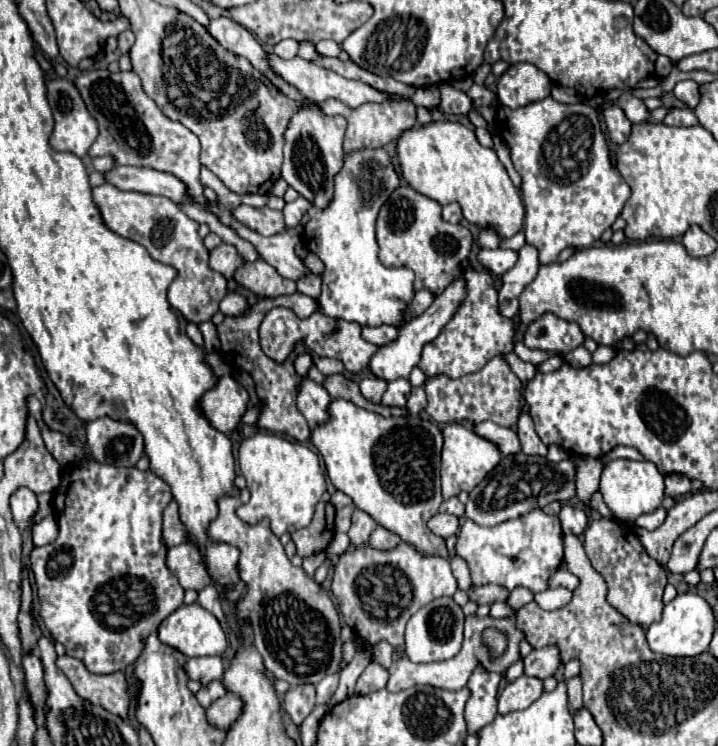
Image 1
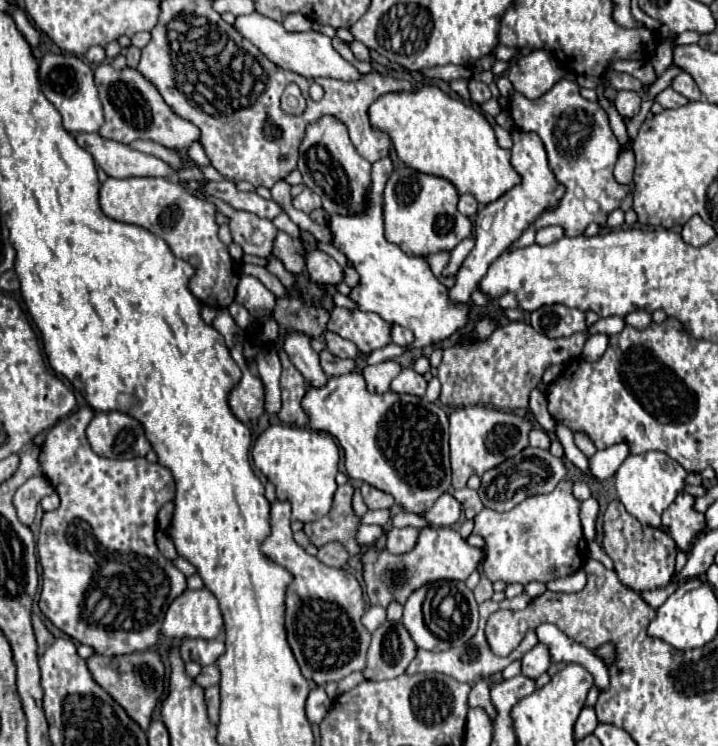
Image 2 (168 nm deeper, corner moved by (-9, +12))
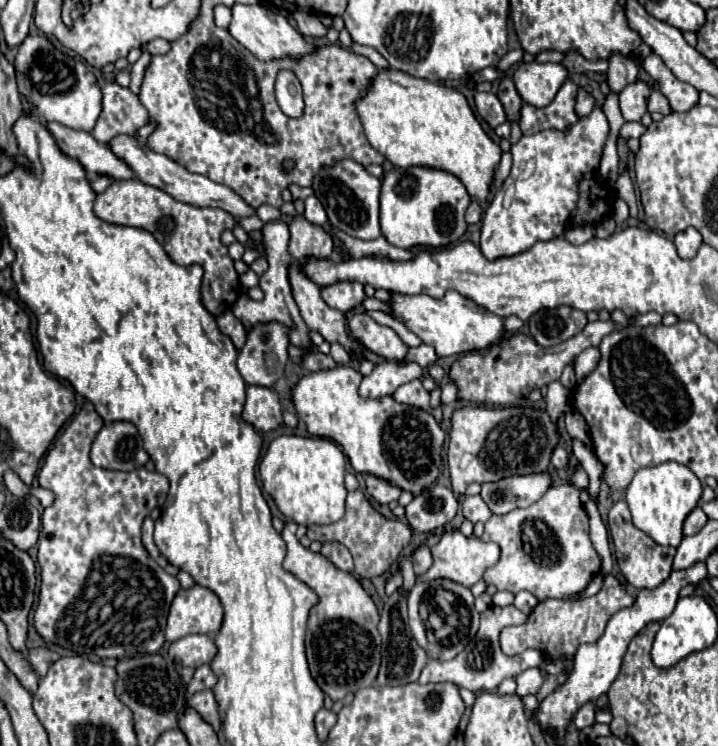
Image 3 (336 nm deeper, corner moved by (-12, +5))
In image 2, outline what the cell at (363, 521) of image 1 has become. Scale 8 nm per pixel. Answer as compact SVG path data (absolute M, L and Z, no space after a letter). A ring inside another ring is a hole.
M363 482L363 486L361 486L361 494L363 494L365 504L367 504L371 510L391 508L391 506L395 504L395 500L393 500L391 494L387 494L387 492L383 492L383 490L377 490L377 488L373 488L371 484L365 484L365 482Z

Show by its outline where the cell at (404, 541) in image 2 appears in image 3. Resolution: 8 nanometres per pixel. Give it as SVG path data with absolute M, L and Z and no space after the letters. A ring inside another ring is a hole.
M418 545L412 551L412 561L414 561L414 573L424 573L432 565L432 555L426 545Z

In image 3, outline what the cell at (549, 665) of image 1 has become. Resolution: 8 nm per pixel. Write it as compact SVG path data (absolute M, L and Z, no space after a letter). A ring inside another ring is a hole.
M532 667L532 669L522 671L522 673L516 677L516 683L518 683L516 693L518 693L520 697L524 697L524 695L530 695L530 693L536 693L536 691L542 687L544 675L542 675L542 671L540 671L538 667Z

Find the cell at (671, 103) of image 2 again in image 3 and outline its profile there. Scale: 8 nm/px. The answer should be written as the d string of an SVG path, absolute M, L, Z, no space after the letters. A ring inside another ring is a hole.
M652 91L650 99L648 99L648 111L654 113L654 111L660 111L662 115L668 115L672 109L670 109L670 103L668 99L660 93L660 91Z

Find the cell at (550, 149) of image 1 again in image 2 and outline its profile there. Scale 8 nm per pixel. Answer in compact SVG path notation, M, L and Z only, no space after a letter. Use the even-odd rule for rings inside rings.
M559 80L547 94L537 100L529 100L515 92L509 108L515 126L525 132L537 132L545 144L549 166L555 178L567 188L555 210L547 210L539 220L529 226L523 236L509 248L525 248L535 244L535 232L545 226L561 226L567 236L579 236L591 222L605 226L609 212L621 206L621 200L631 192L629 186L621 186L613 178L613 168L619 156L619 142L609 126L609 118L599 102L589 102L579 94L579 86L569 80Z

